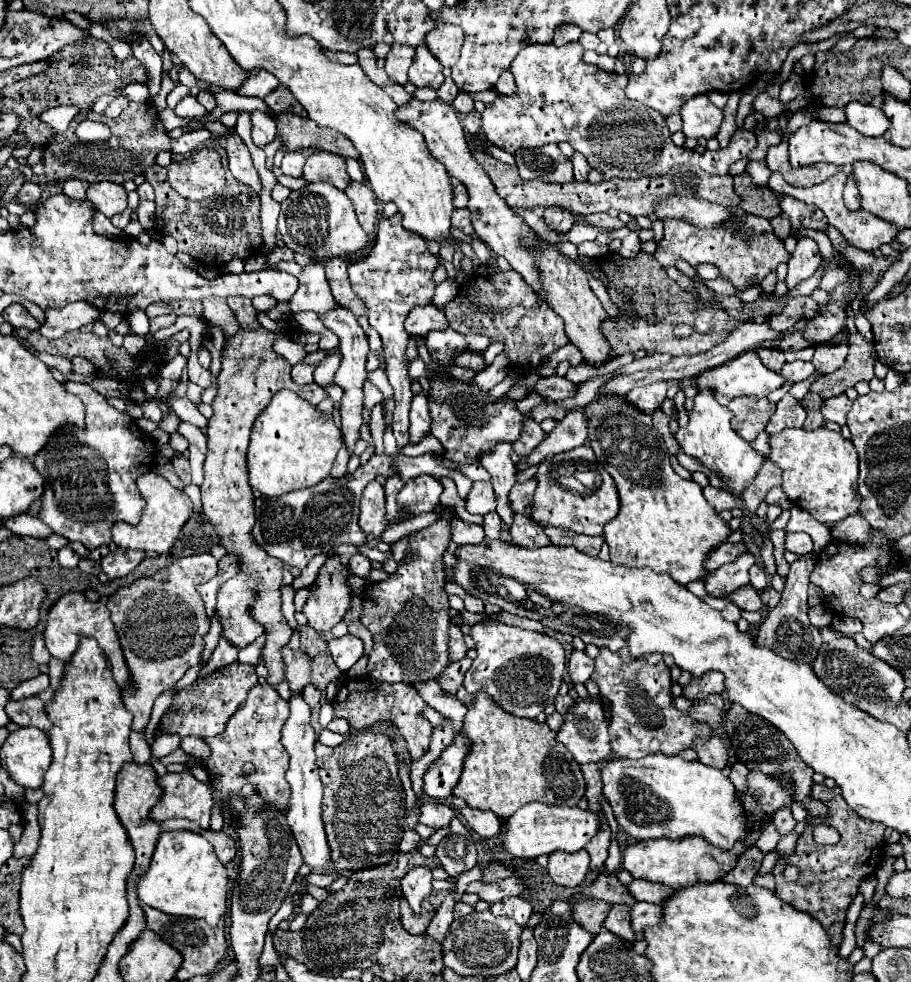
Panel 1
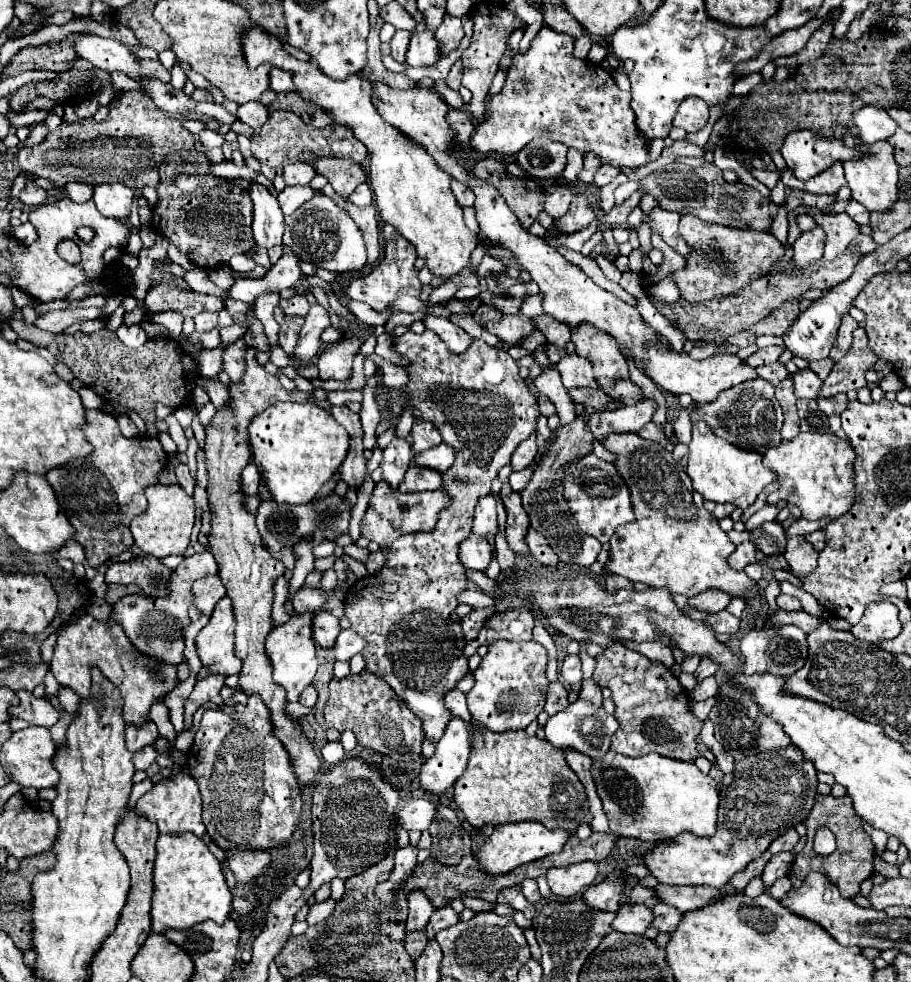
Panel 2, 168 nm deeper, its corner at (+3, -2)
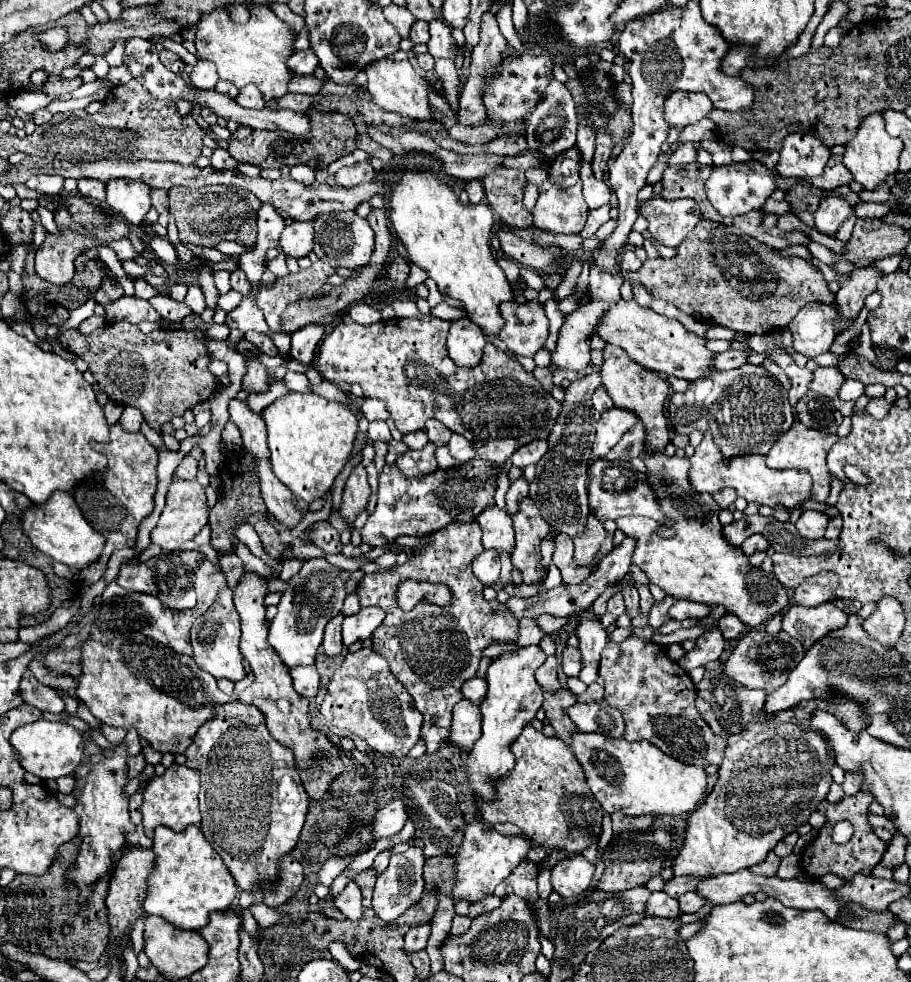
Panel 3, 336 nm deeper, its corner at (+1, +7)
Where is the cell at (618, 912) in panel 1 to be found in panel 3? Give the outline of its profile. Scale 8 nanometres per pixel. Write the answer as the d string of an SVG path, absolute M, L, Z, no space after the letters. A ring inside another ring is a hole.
M653 892L645 904L647 916L661 916L661 918L675 918L681 914L679 902L663 892Z

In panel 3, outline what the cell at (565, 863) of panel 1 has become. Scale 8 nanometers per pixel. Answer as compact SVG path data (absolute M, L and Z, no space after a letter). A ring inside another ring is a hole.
M579 854L575 858L559 860L551 868L551 884L557 894L569 898L583 894L591 886L593 874L595 874L595 866L583 854Z

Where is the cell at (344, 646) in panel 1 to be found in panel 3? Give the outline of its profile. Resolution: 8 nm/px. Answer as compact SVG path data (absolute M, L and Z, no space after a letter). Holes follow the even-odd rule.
M361 608L357 614L347 616L343 620L343 644L351 646L353 642L361 642L371 638L373 630L383 622L385 614L381 608Z

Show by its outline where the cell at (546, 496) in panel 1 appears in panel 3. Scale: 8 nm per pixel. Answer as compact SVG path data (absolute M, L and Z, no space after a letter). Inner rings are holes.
M591 458L589 462L589 510L599 522L617 520L621 516L647 516L657 522L671 522L659 514L659 502L655 502L655 494L647 488L647 478L643 472L617 464L607 458Z

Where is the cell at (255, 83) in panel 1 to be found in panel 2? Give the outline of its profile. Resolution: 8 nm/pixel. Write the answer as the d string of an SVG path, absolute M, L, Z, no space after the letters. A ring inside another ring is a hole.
M273 67L271 69L271 89L281 93L281 91L295 91L297 87L293 87L293 75L289 75L289 71L281 71Z

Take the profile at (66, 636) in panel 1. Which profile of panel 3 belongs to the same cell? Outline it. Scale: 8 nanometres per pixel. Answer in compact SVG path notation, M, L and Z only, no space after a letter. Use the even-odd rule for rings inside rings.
M85 630L79 634L79 640L81 674L77 676L77 698L87 704L99 722L127 730L137 728L139 736L149 740L159 752L183 754L193 742L197 728L211 718L213 706L231 700L191 656L179 654L141 632L135 632L133 644L119 648L91 642Z

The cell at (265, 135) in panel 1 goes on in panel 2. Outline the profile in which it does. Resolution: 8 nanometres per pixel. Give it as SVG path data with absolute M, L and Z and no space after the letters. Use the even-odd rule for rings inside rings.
M249 101L249 103L239 105L237 117L239 117L243 123L247 123L249 127L253 127L255 131L259 131L259 129L263 127L265 119L269 117L269 111L267 111L267 107L265 107L263 103L259 103L259 101Z

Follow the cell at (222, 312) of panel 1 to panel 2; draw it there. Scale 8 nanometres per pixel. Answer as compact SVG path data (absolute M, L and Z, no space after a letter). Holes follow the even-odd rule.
M239 339L233 345L229 345L223 353L223 371L231 377L231 381L241 379L241 375L245 373L245 351L247 345L243 339Z

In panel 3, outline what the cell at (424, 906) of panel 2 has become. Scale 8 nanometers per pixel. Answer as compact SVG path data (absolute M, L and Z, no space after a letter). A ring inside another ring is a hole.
M421 922L409 928L409 932L405 934L405 950L413 952L413 950L421 950L427 946L427 938L431 934L431 924L429 922Z

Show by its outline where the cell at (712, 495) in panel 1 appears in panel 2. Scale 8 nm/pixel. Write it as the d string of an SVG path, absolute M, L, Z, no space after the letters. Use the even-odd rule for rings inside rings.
M705 501L705 509L709 513L713 513L717 519L723 519L723 517L729 517L735 511L735 505L731 505L731 503L711 503L711 501Z

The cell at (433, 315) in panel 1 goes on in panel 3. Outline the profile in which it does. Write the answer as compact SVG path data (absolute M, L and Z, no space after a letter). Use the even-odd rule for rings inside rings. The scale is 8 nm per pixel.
M469 318L453 320L447 336L449 356L457 366L475 366L483 356L483 346L487 344L481 328Z

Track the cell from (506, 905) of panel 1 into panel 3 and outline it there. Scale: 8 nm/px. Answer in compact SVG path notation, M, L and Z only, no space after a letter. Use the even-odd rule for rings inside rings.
M523 860L507 878L513 894L521 896L527 902L537 902L537 864L531 860Z

